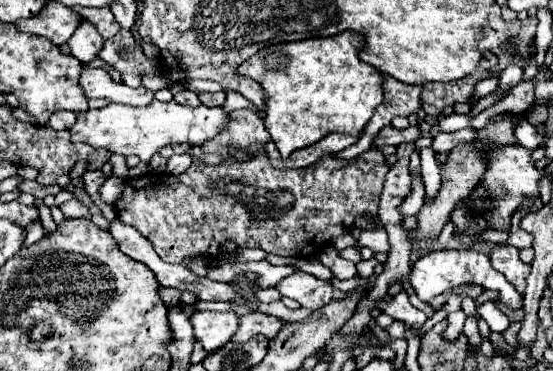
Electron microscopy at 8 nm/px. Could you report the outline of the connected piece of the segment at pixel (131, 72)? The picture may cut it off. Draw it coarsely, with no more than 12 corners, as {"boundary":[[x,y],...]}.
{"boundary":[[130,30],[106,40],[100,58],[132,88],[160,74]]}

